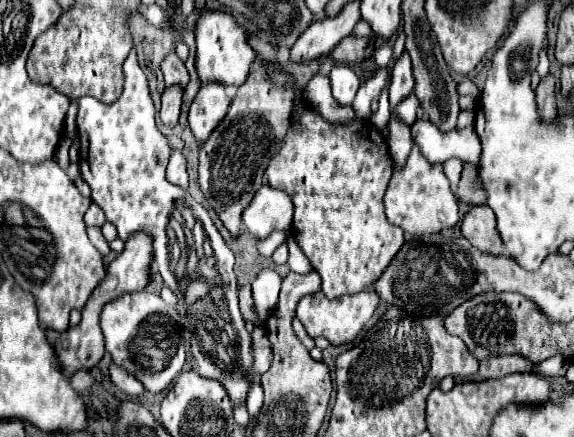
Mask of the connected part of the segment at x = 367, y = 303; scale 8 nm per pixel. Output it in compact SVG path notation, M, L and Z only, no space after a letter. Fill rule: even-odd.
M364 290L358 292L354 296L342 296L336 300L330 300L324 296L324 292L314 292L304 296L298 306L296 306L296 316L298 320L304 324L306 332L316 338L316 336L324 336L330 344L340 346L346 344L350 340L356 338L356 334L362 330L362 326L372 318L376 306L378 306L378 294L372 290Z

